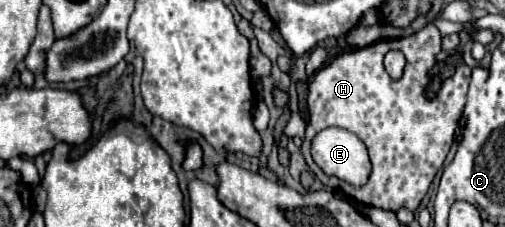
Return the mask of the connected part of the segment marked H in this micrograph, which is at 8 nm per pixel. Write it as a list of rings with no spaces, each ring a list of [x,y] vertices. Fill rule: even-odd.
[[[430,23],[410,37],[402,37],[398,41],[378,41],[370,47],[344,53],[336,57],[332,65],[326,65],[312,77],[308,93],[310,125],[306,127],[302,155],[308,167],[324,185],[328,185],[330,189],[340,189],[346,195],[384,211],[398,211],[402,207],[416,211],[450,151],[454,131],[466,105],[472,73],[468,65],[460,63],[454,75],[442,83],[436,99],[430,101],[424,91],[428,85],[428,71],[436,65],[436,53],[440,53],[440,31],[434,27],[434,23]],[[392,49],[400,49],[408,61],[404,77],[398,81],[390,79],[382,63],[384,55]],[[328,127],[344,127],[346,131],[356,133],[366,143],[372,165],[372,173],[366,185],[352,187],[338,177],[328,177],[312,161],[312,139],[316,137],[316,133]]]

